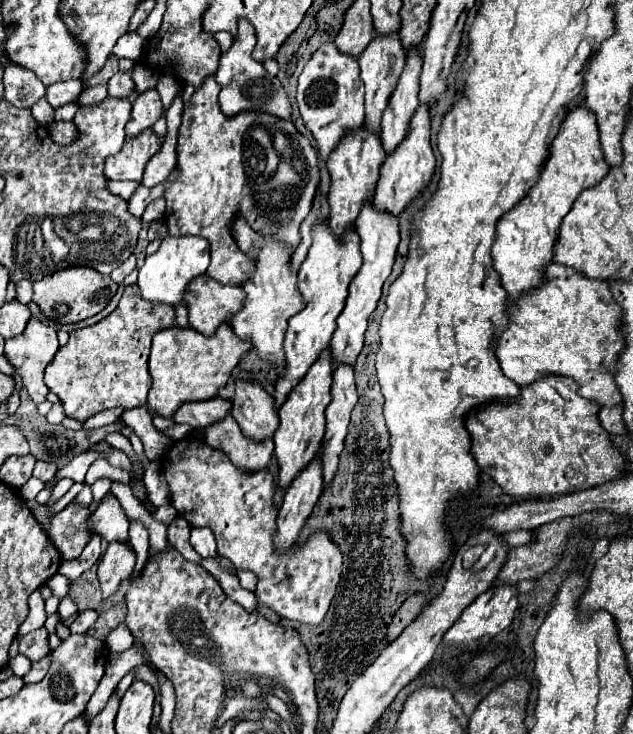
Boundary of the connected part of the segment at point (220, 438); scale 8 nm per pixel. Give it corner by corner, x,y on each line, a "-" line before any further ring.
227,415
223,423
215,423
215,427
207,429
205,439
207,445
225,451
231,463
245,473
263,471
273,455
273,441
255,443
247,439
231,415

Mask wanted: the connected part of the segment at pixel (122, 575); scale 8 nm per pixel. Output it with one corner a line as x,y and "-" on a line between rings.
111,543
107,547
97,569
103,601
107,601
119,591
121,581
131,579
133,567
135,567
135,551
131,551
131,547
123,547
121,543

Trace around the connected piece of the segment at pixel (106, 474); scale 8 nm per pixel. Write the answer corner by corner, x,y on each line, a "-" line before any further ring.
99,457
99,459
95,459
95,461
91,463
89,473
87,473
87,477
85,477
85,483
87,483
87,485
93,485
97,479
109,478
112,481
128,484
130,481
129,474
127,473
127,480
121,480
122,477
123,473
115,473
115,469
108,464
106,459

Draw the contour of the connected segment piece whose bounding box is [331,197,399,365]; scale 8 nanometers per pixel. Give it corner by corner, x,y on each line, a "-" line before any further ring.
373,197
363,205
359,217
355,219
355,231
361,237
363,265
349,285
347,305
337,319
337,329
335,329
335,335
331,339
331,355
333,355
335,363
347,363
347,365
355,363
355,359
363,347
363,335
367,331
367,319
373,313
373,309
377,307
385,279
391,275
395,255
397,255
397,245
399,245
397,219
387,211
379,211
373,203

